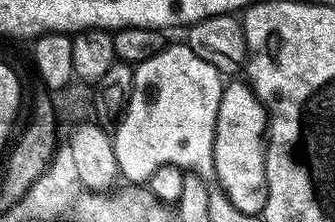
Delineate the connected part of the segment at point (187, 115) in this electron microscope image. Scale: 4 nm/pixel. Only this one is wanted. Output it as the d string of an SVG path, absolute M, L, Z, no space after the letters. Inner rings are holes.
M169 44L162 52L158 52L158 56L135 63L132 75L132 94L115 127L112 144L121 175L129 183L144 184L147 183L148 175L156 171L158 164L171 164L181 168L194 166L193 169L199 175L211 175L218 104L222 100L222 92L226 85L220 71L214 68L214 64L206 64L206 60L198 57L186 44Z

